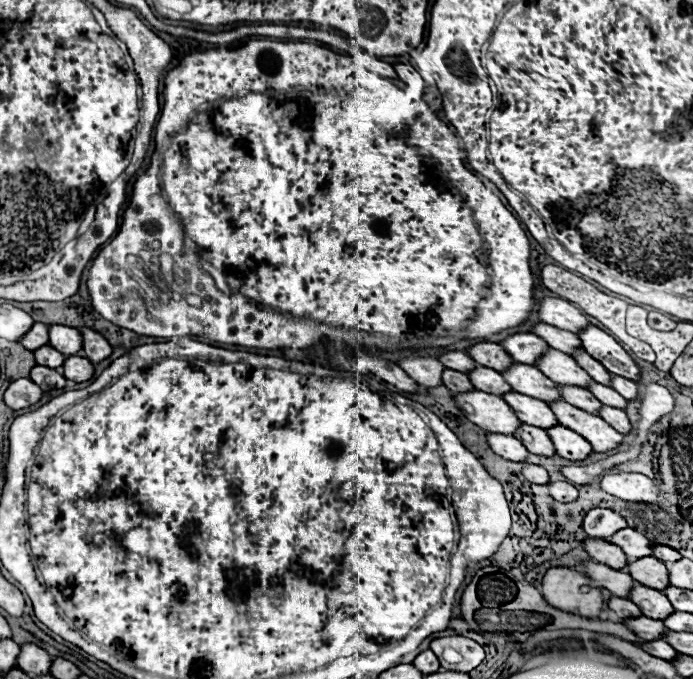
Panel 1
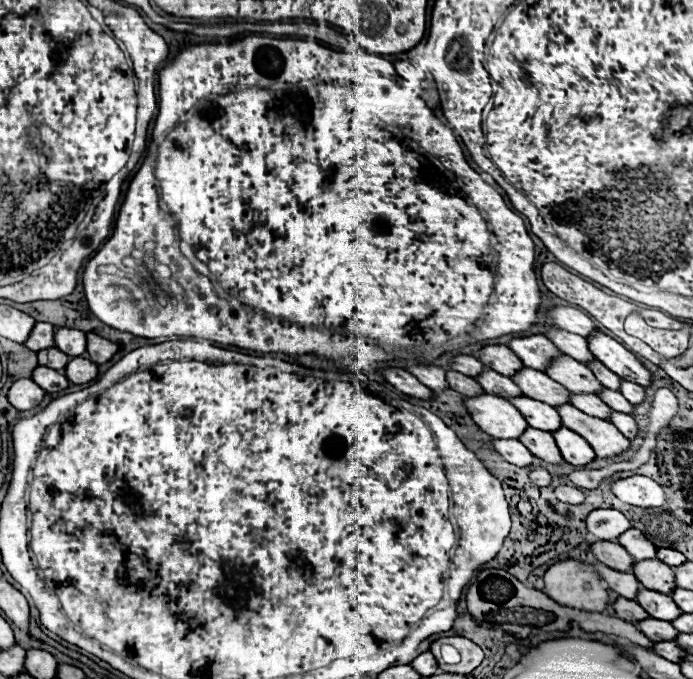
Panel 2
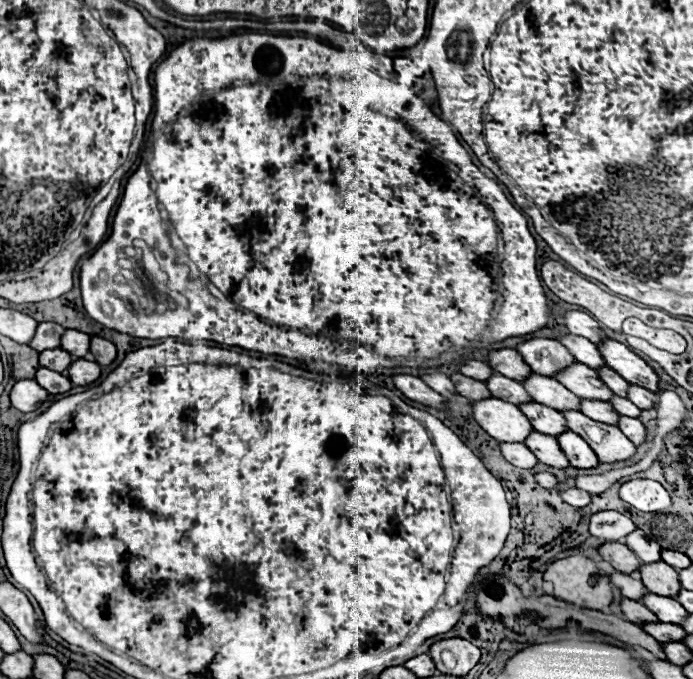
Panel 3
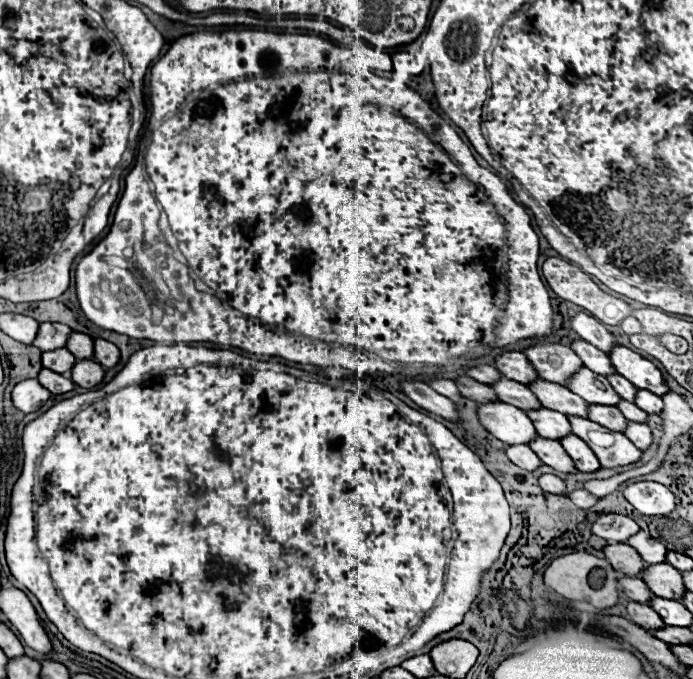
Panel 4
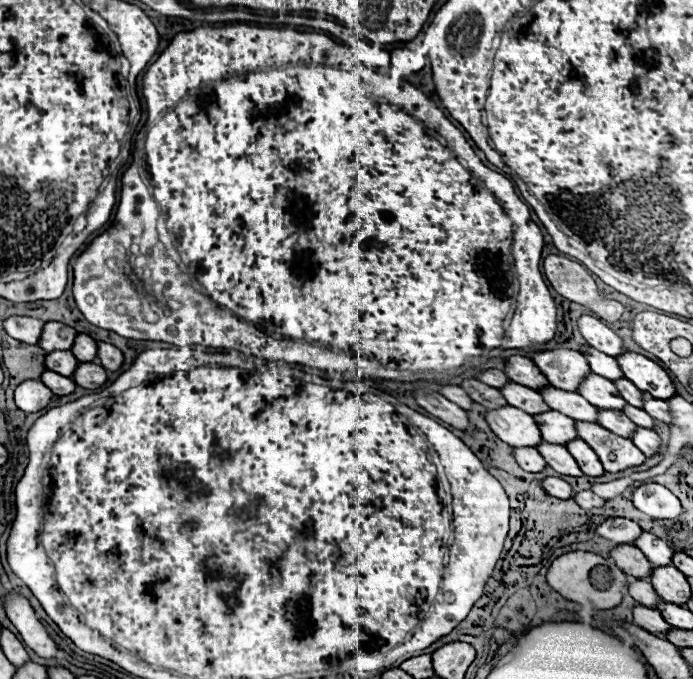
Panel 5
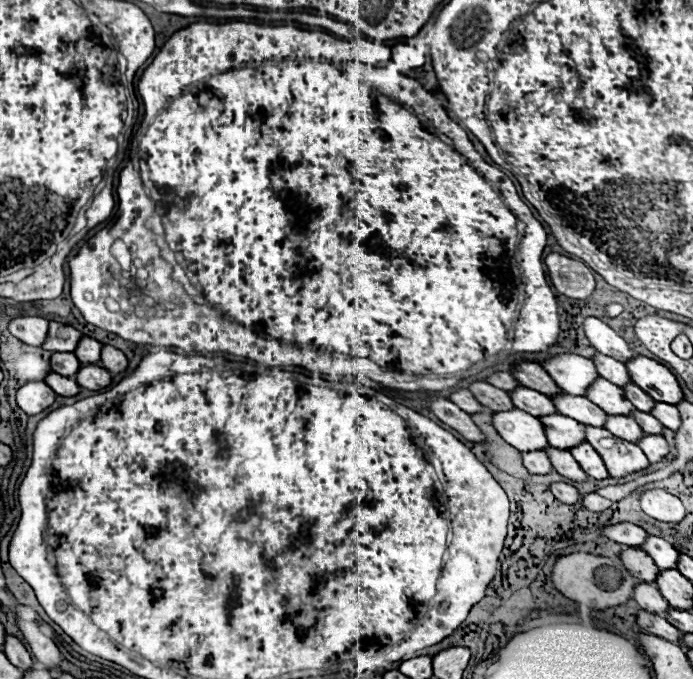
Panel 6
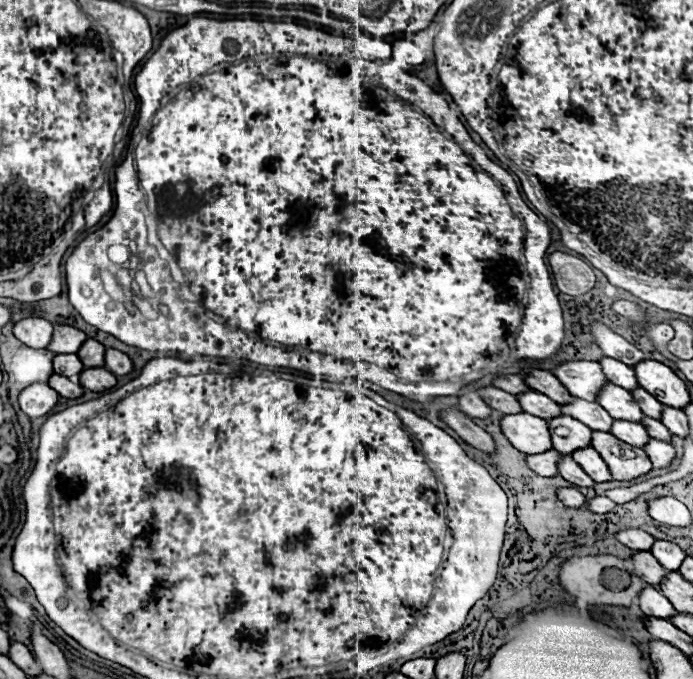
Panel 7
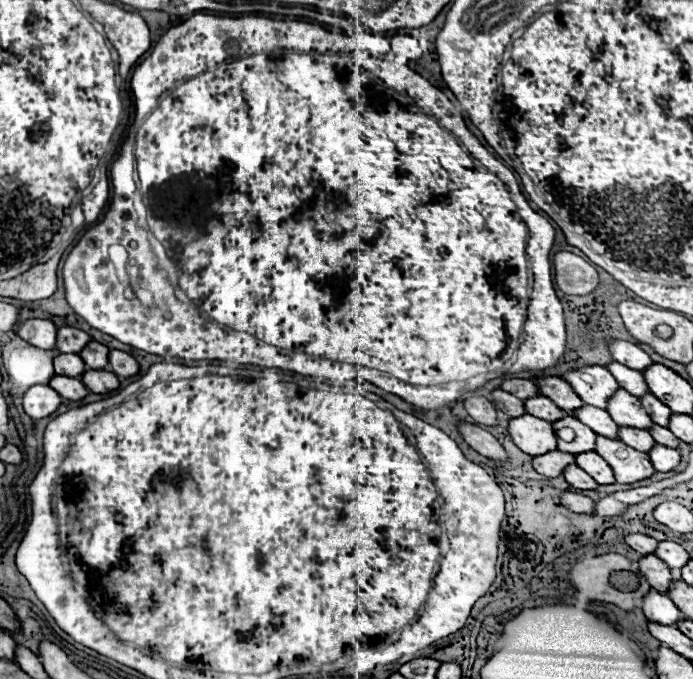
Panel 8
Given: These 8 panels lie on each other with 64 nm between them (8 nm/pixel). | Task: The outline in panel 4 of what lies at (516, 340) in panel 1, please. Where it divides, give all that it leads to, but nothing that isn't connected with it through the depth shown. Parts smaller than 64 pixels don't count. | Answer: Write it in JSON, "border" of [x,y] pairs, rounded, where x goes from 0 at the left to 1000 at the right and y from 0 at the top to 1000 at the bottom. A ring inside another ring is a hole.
{"border":[[[808,507],[765,510],[756,515],[756,521],[762,524],[762,530],[768,533],[768,539],[773,542],[782,560],[802,563],[811,568],[820,568],[823,557],[837,542],[843,542],[843,533],[837,530],[837,524],[825,513],[808,510]]]}

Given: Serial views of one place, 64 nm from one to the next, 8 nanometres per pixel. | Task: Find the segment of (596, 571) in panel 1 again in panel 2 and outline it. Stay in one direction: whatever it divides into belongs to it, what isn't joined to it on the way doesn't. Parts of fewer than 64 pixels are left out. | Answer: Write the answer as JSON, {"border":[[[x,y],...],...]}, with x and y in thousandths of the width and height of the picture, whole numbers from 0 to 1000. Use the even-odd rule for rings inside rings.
{"border":[[[863,837],[866,851],[874,857],[874,863],[886,872],[892,872],[898,881],[918,881],[924,869],[924,857],[912,842],[892,842],[883,837]]]}

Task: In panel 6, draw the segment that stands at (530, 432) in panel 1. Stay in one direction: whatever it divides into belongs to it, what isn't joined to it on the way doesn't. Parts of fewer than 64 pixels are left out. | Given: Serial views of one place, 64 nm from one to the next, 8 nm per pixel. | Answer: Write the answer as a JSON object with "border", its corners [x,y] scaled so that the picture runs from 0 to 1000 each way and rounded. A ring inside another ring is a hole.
{"border":[[[788,660],[785,666],[791,666],[797,686],[805,698],[828,707],[828,710],[848,710],[848,701],[843,698],[843,692],[834,686],[834,680],[825,675],[825,669],[820,663],[802,663],[802,660]]]}

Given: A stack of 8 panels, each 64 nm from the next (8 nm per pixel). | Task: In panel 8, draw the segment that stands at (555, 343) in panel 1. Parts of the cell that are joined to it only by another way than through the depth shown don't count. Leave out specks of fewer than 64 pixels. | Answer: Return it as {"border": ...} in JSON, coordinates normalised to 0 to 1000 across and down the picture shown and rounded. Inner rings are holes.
{"border":[[[883,533],[883,536],[877,539],[877,545],[892,557],[892,566],[895,566],[906,580],[912,580],[912,583],[918,583],[918,586],[926,586],[929,580],[938,577],[935,566],[929,563],[929,551],[924,551],[921,545],[912,545],[912,542],[906,542],[906,539],[900,539],[900,536],[892,536],[892,533]]]}

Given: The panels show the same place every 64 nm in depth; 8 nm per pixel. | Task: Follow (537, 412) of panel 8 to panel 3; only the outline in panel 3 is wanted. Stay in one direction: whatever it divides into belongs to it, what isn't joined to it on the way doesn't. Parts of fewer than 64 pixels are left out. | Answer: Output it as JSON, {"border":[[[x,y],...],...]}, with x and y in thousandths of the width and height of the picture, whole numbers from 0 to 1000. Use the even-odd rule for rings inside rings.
{"border":[[[710,551],[707,563],[701,563],[701,568],[710,574],[710,583],[713,586],[722,586],[722,589],[733,589],[739,595],[756,595],[756,592],[771,592],[768,583],[756,574],[756,568],[745,560],[736,560],[724,551]]]}

